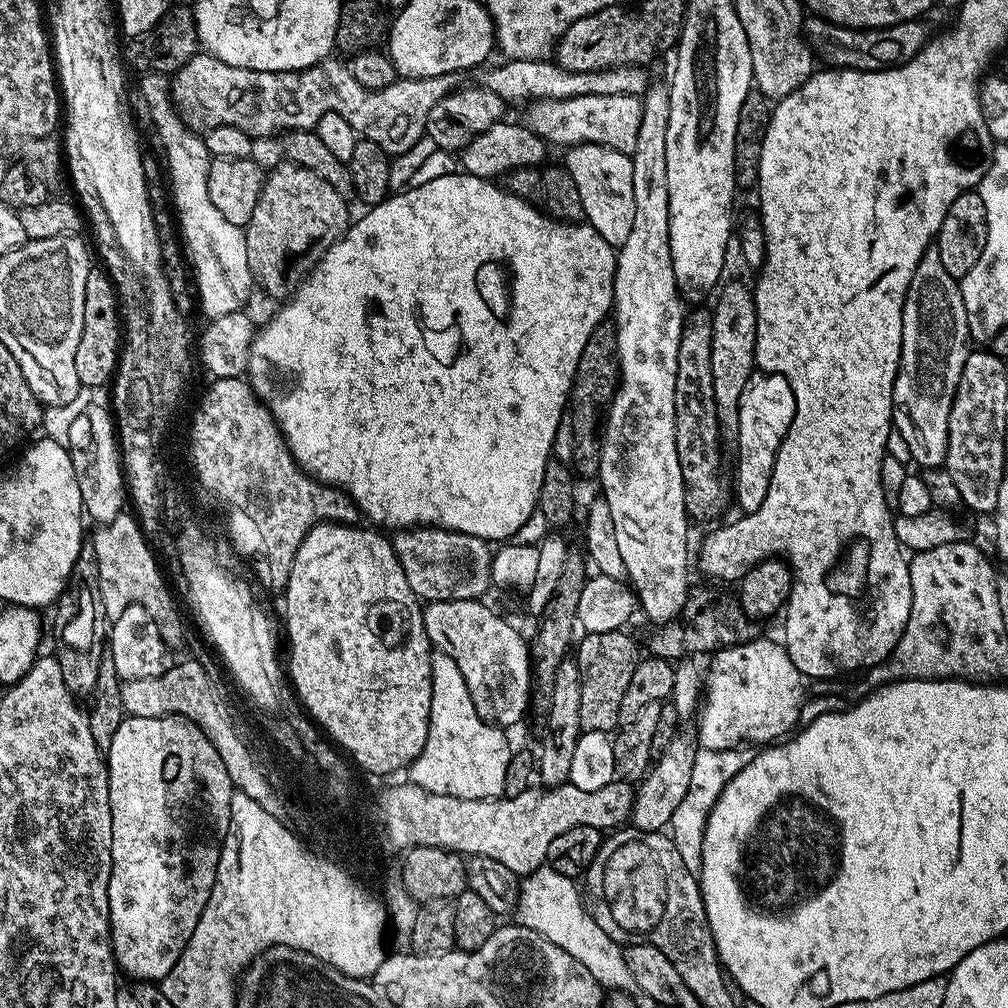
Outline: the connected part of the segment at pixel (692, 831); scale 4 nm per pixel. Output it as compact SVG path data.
M699 747L695 754L693 775L689 789L682 798L681 805L674 810L668 830L672 844L692 874L699 875L701 870L702 842L708 815L717 802L722 790L738 773L751 762L753 751L748 748L727 748L726 750L706 750Z

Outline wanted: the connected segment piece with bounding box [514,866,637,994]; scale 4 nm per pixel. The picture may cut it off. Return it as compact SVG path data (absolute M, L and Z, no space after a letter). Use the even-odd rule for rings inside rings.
M547 866L533 872L519 885L519 900L514 909L515 919L525 928L534 930L554 942L554 946L562 946L566 954L582 962L582 966L586 966L586 970L594 974L601 988L635 993L637 986L626 966L624 948L612 940L610 934L602 930L602 926L596 924L596 919L586 907L585 897L581 889L580 892L576 889L576 884L577 881L573 877L558 874Z

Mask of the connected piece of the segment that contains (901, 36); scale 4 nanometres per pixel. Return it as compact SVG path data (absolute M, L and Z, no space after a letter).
M812 14L803 21L803 36L813 53L825 60L825 65L859 72L881 72L910 62L924 49L930 39L930 31L924 22L917 18L889 28L847 28Z

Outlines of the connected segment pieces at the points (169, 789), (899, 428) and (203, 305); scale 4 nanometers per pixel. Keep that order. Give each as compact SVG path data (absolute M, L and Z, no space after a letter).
M125 715L106 750L106 763L112 811L112 873L108 883L108 926L112 933L112 954L116 957L117 969L121 973L132 972L133 981L162 982L170 974L170 970L174 970L182 950L186 950L190 934L194 934L194 926L198 926L198 918L210 898L210 890L214 890L214 878L230 826L230 802L234 789L230 774L226 774L226 766L222 766L222 758L218 758L218 750L214 750L210 738L206 738L198 725L185 716L138 718Z
M934 246L925 248L914 274L910 278L910 286L904 295L904 313L902 314L902 350L900 351L900 369L896 372L894 382L894 394L892 395L892 423L894 432L902 436L909 447L909 454L913 461L921 464L921 469L931 470L943 465L948 453L948 426L950 424L950 406L954 402L954 394L958 390L958 378L962 374L962 366L966 362L970 351L970 333L968 331L968 319L966 318L966 306L962 302L962 294L957 277L946 274L946 266L942 266L942 258Z
M144 74L140 79L140 96L148 107L148 116L156 127L156 136L164 147L168 159L168 172L172 175L172 196L176 199L176 212L180 215L180 228L184 231L184 244L196 271L196 292L200 295L200 308L205 317L234 314L245 307L248 295L254 292L252 271L246 262L246 238L244 228L226 222L222 214L210 202L210 190L206 190L210 155L205 137L187 128L176 113L170 95L170 80L164 74Z

